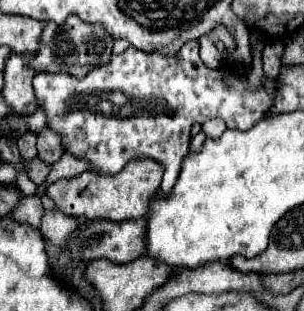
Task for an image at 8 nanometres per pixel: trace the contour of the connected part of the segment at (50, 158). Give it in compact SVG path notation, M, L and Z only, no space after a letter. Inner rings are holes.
M44 128L37 136L37 150L38 150L38 157L46 162L49 165L53 165L56 163L61 156L63 155L64 151L62 149L61 138L50 130L49 128Z

